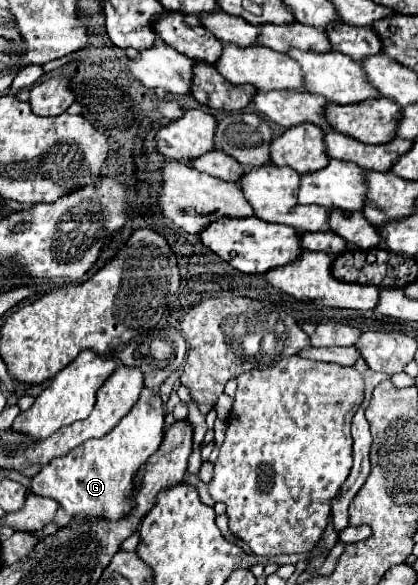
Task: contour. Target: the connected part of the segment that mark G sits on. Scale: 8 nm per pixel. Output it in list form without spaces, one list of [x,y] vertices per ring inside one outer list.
[[[143,389],[139,401],[133,409],[101,439],[91,439],[73,449],[67,457],[59,457],[47,465],[31,481],[31,493],[41,497],[51,497],[61,503],[69,515],[101,515],[119,519],[127,515],[133,507],[133,475],[139,465],[143,465],[163,441],[163,403],[159,389]]]

